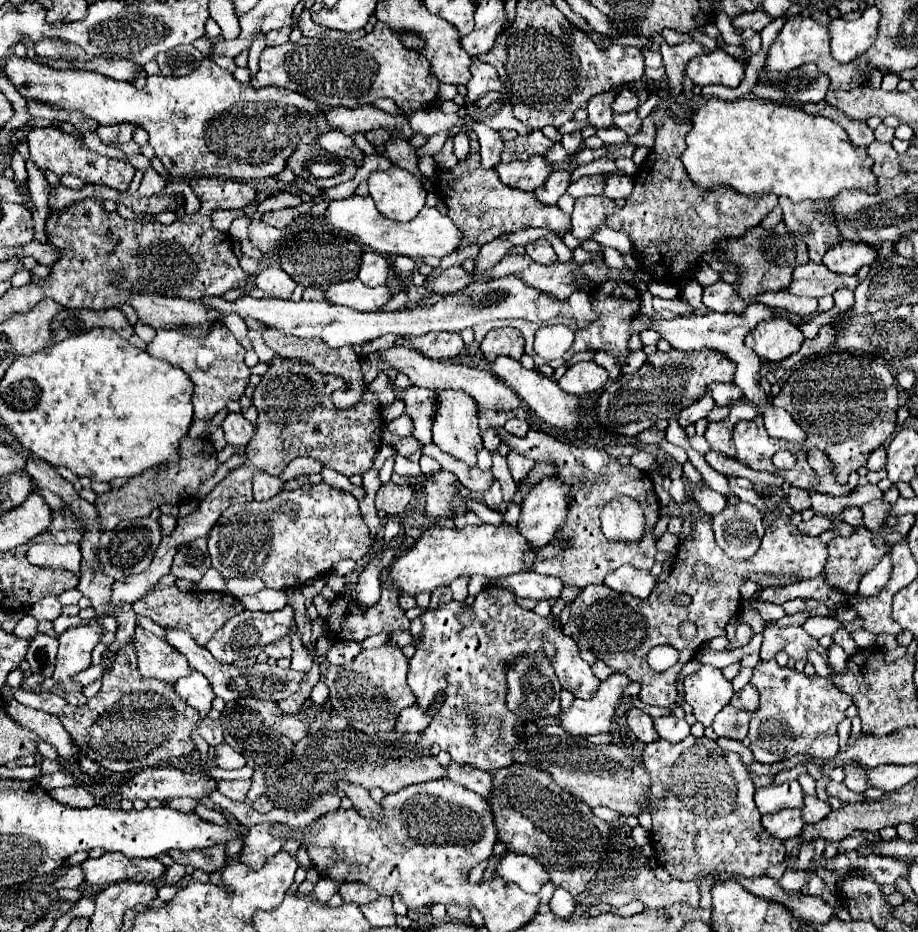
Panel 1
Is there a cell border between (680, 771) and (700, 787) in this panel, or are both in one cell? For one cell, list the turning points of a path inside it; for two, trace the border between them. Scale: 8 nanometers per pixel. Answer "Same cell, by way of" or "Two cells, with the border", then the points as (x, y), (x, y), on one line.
Same cell, by way of (691, 781)

